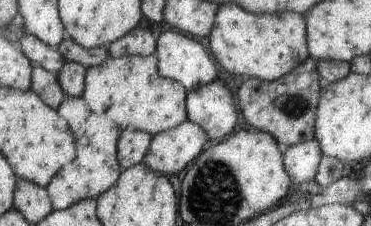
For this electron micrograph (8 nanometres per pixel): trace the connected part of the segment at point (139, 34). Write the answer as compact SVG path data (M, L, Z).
M149 25L137 27L131 33L123 35L107 46L111 58L119 58L125 55L151 56L156 53L157 48L157 39L153 37Z

